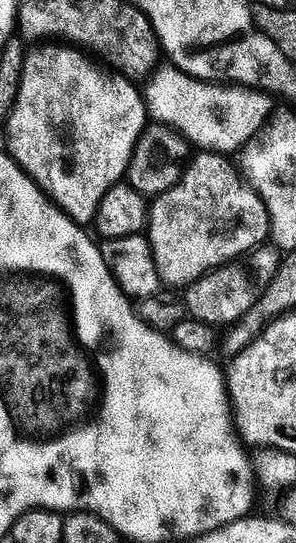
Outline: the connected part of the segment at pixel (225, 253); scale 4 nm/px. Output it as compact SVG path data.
M199 151L191 159L182 180L172 190L157 197L150 208L148 239L163 285L185 290L201 276L245 257L271 239L270 215L254 189L240 175L239 169L229 164L225 155Z

